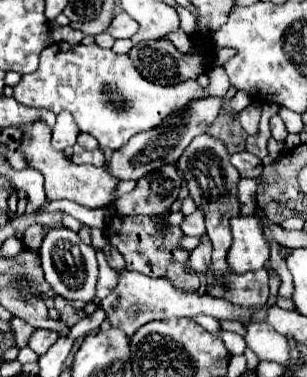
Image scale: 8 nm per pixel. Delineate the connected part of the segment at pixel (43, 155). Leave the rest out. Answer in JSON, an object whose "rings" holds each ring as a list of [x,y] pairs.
{"rings":[[[33,121],[33,125],[21,125],[23,139],[21,139],[21,153],[27,159],[31,169],[37,169],[45,177],[45,193],[47,199],[71,199],[83,207],[97,209],[113,203],[113,191],[117,187],[117,179],[105,171],[105,167],[93,165],[75,165],[67,159],[61,151],[51,147],[51,127],[45,121]]]}

